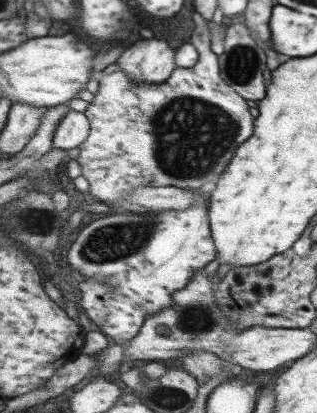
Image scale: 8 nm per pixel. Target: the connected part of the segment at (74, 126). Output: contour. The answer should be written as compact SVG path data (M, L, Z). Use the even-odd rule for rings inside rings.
M69 110L67 117L56 132L54 145L58 148L73 149L86 143L86 138L90 136L90 120L83 112Z

